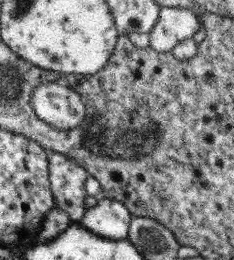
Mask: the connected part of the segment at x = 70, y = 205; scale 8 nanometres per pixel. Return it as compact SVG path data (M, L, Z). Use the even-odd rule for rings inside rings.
M47 152L46 162L47 181L54 207L65 212L70 221L79 222L86 210L83 201L86 197L84 184L89 178L88 173L64 154Z

